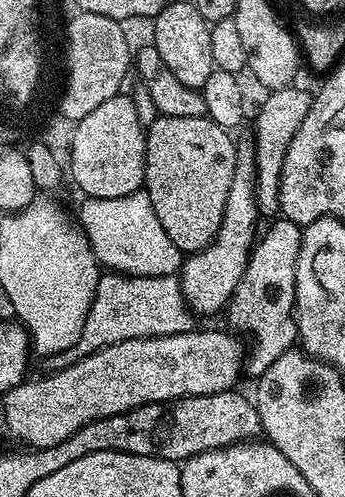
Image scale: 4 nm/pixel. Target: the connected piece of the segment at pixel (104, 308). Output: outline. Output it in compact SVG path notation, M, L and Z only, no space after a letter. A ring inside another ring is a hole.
M103 273L95 288L91 308L83 323L82 333L73 347L37 359L37 373L48 376L68 369L74 362L104 349L108 345L142 337L164 337L186 333L194 327L194 314L185 302L179 279L173 276L140 277L122 273Z

